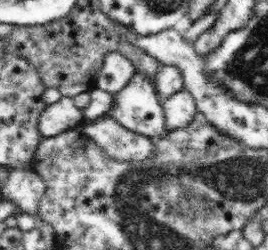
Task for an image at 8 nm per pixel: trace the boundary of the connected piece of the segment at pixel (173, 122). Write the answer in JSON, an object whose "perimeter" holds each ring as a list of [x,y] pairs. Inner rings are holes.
{"perimeter":[[[184,87],[162,101],[165,110],[166,131],[185,127],[197,112],[195,98]]]}

